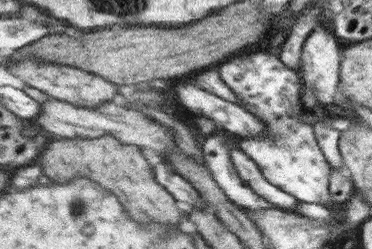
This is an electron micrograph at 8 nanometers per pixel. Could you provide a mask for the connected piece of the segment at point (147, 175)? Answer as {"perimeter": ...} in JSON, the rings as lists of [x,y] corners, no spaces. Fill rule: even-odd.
{"perimeter":[[[102,136],[100,138],[61,138],[56,141],[45,141],[38,159],[45,174],[58,184],[66,184],[78,176],[90,178],[116,194],[124,208],[130,212],[134,220],[140,224],[180,224],[187,208],[182,206],[174,195],[156,180],[154,168],[144,158],[142,148],[136,144],[122,144],[114,136]],[[86,172],[86,174],[80,174]]]}

